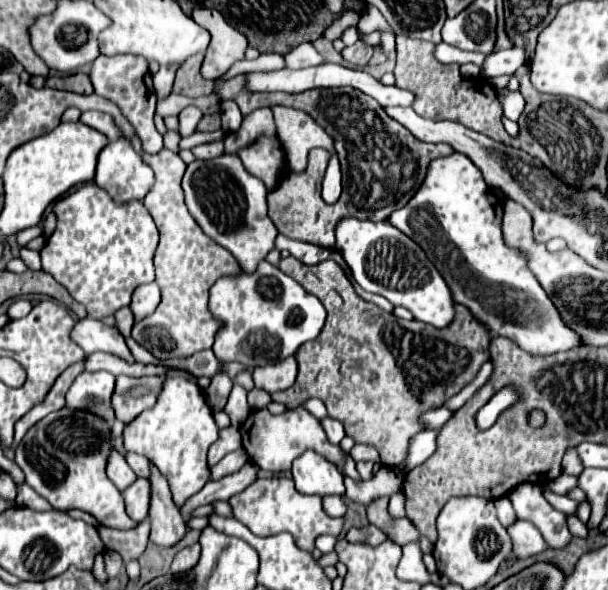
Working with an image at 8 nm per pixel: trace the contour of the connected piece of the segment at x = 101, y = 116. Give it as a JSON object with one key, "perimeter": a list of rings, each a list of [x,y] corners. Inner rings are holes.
{"perimeter":[[[86,111],[82,113],[80,121],[86,123],[88,127],[92,127],[92,129],[96,129],[96,131],[104,134],[109,141],[116,141],[118,137],[124,136],[118,127],[115,126],[112,117],[106,113],[100,113],[100,111]]]}

